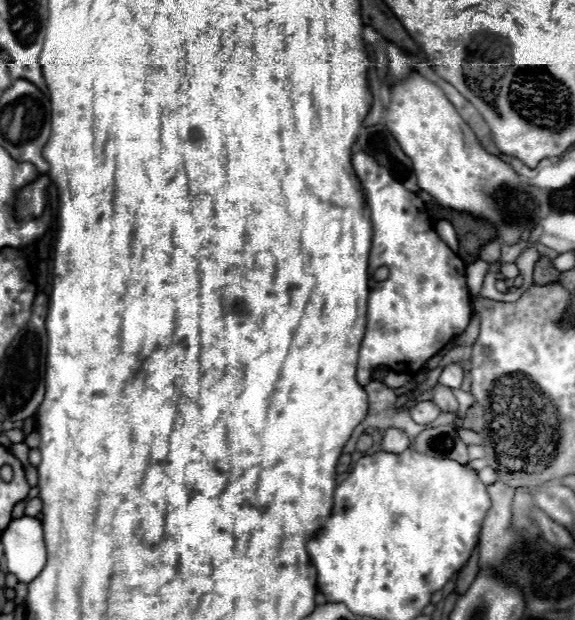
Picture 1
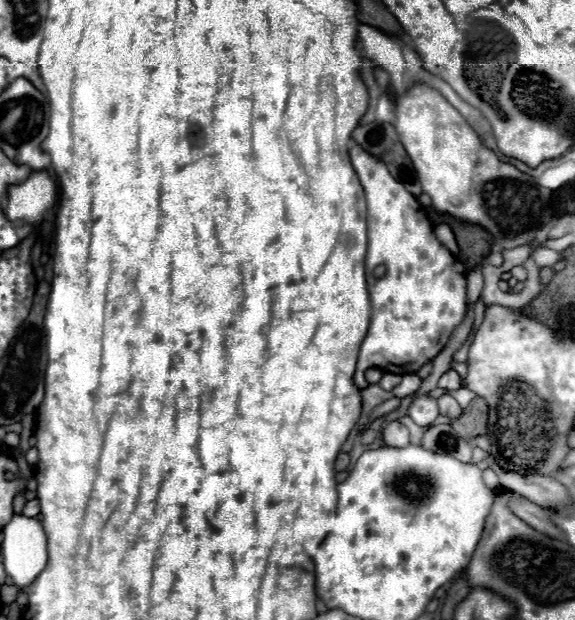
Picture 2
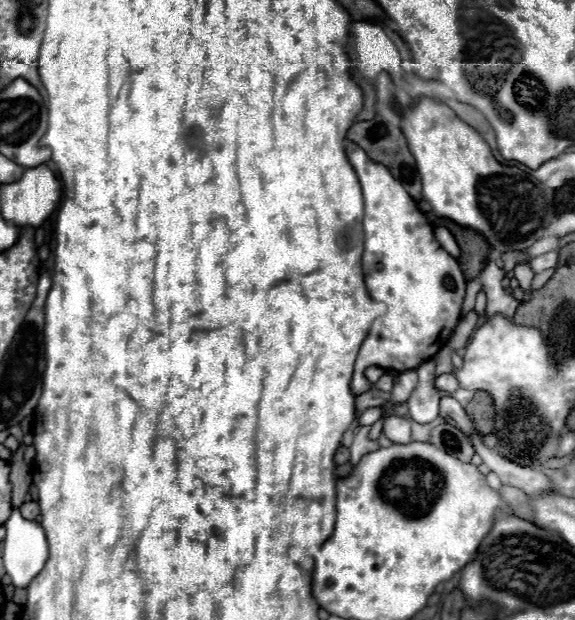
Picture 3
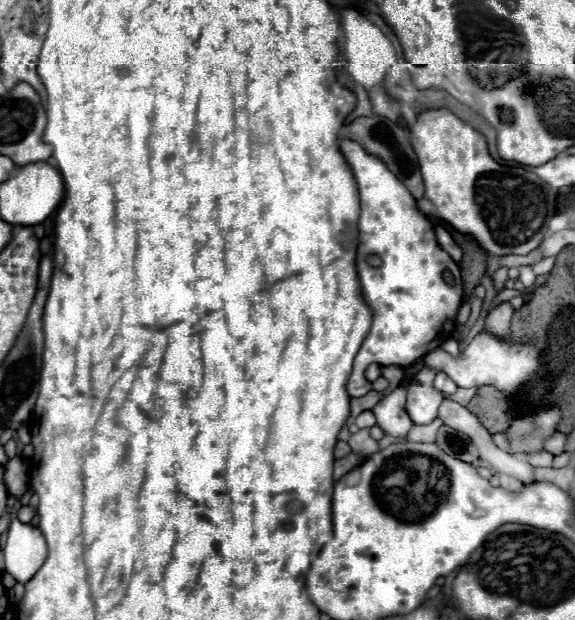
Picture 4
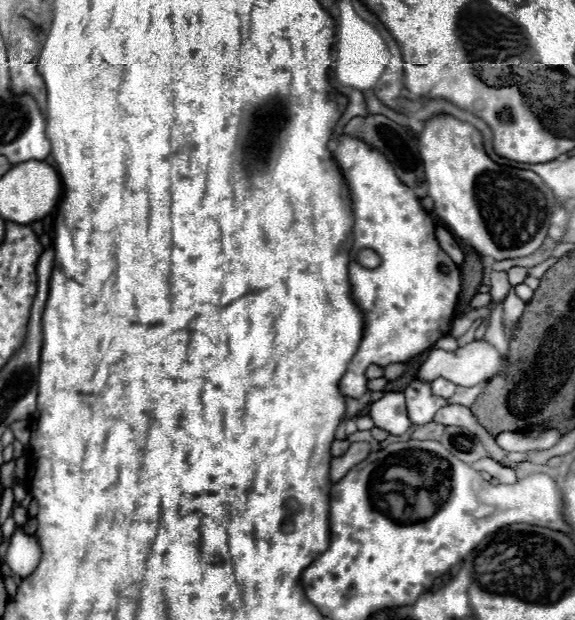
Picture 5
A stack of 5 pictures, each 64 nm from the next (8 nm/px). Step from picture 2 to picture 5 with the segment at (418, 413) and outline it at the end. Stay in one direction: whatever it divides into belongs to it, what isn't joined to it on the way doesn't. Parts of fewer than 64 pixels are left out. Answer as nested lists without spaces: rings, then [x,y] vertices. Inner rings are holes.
[[[414,380],[414,382],[404,390],[404,396],[406,396],[408,418],[410,418],[410,422],[416,424],[416,426],[424,426],[424,424],[432,422],[436,410],[448,404],[444,398],[432,396],[430,384],[424,384],[424,382],[418,382],[418,380]]]

